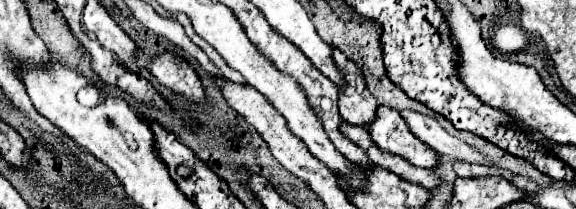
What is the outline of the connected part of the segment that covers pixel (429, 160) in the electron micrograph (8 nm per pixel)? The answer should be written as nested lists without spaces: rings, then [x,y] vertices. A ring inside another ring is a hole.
[[[378,107],[374,121],[366,129],[372,141],[386,153],[396,153],[412,165],[426,169],[432,169],[438,163],[436,151],[414,137],[414,133],[408,129],[406,121],[396,109]]]

